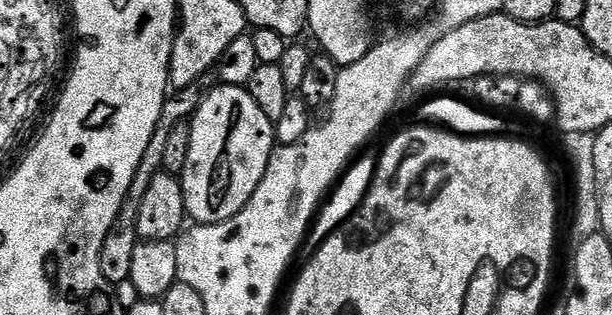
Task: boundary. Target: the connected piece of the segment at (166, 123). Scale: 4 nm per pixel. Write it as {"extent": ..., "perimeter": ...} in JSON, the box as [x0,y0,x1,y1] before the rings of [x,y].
{"extent":[99,84,207,284],"perimeter":[[[194,84],[182,90],[170,93],[163,104],[163,112],[159,116],[159,124],[155,124],[155,132],[151,136],[151,144],[147,144],[147,152],[143,152],[143,160],[139,160],[139,168],[135,172],[135,180],[131,180],[129,197],[123,200],[119,216],[107,232],[107,240],[103,240],[103,248],[99,252],[99,272],[103,272],[106,282],[116,284],[129,280],[131,276],[131,260],[135,256],[135,248],[139,241],[137,236],[137,217],[139,216],[139,204],[143,204],[143,196],[151,180],[156,174],[162,173],[163,151],[167,145],[167,136],[171,136],[171,128],[175,124],[192,119],[201,106],[201,99],[205,97],[207,90],[201,84]]]}

